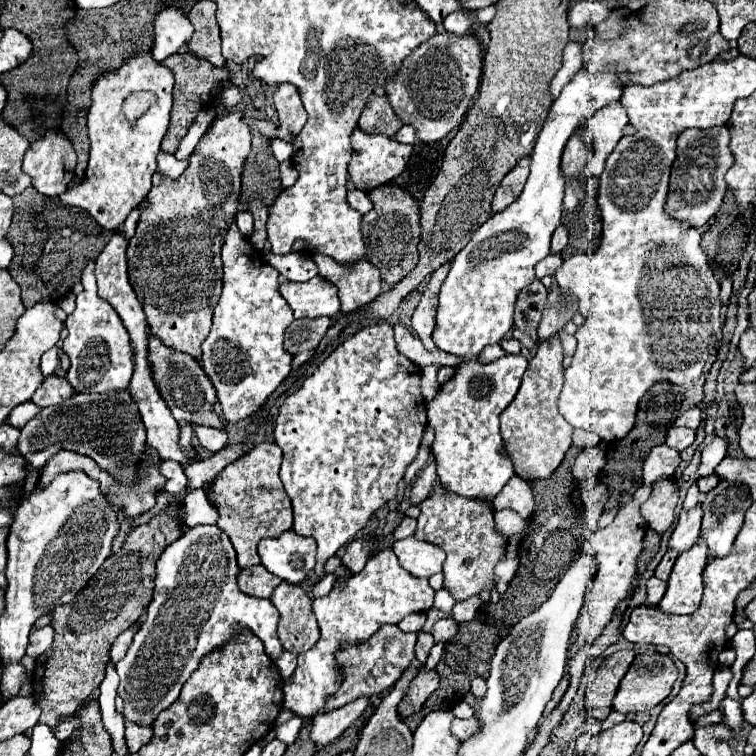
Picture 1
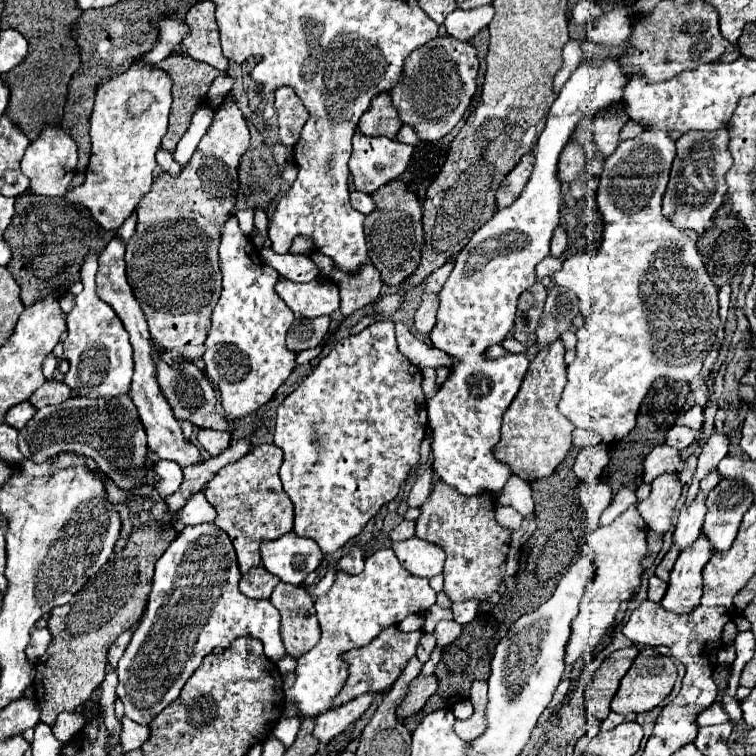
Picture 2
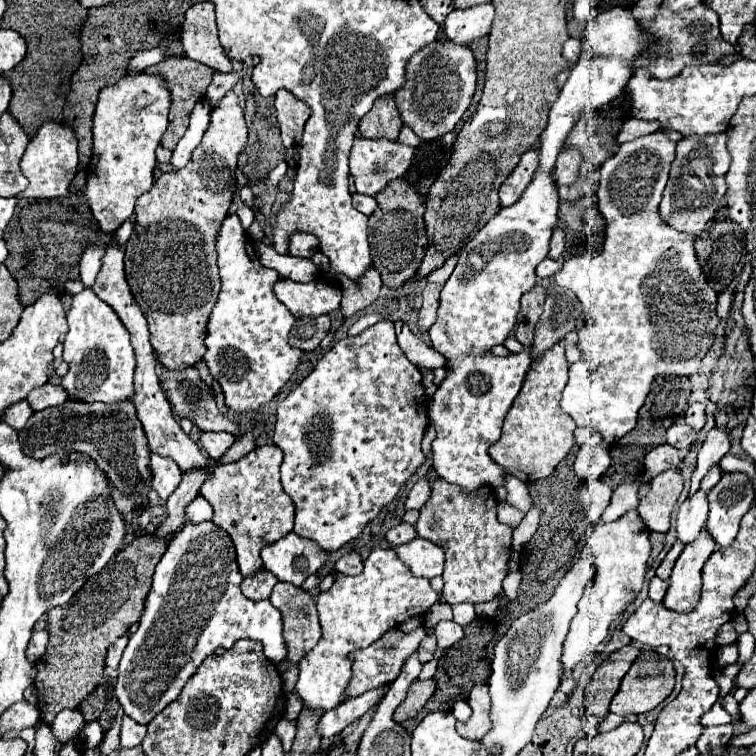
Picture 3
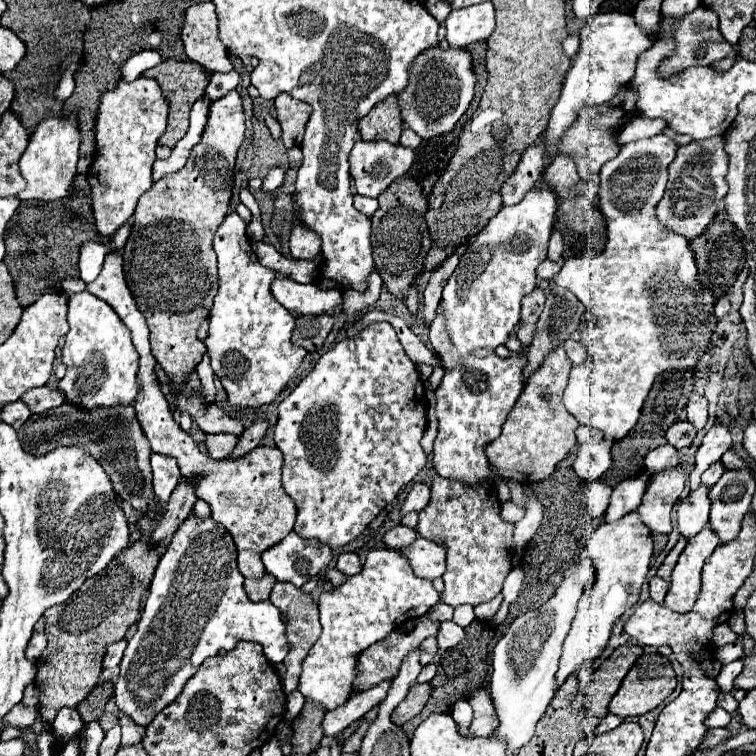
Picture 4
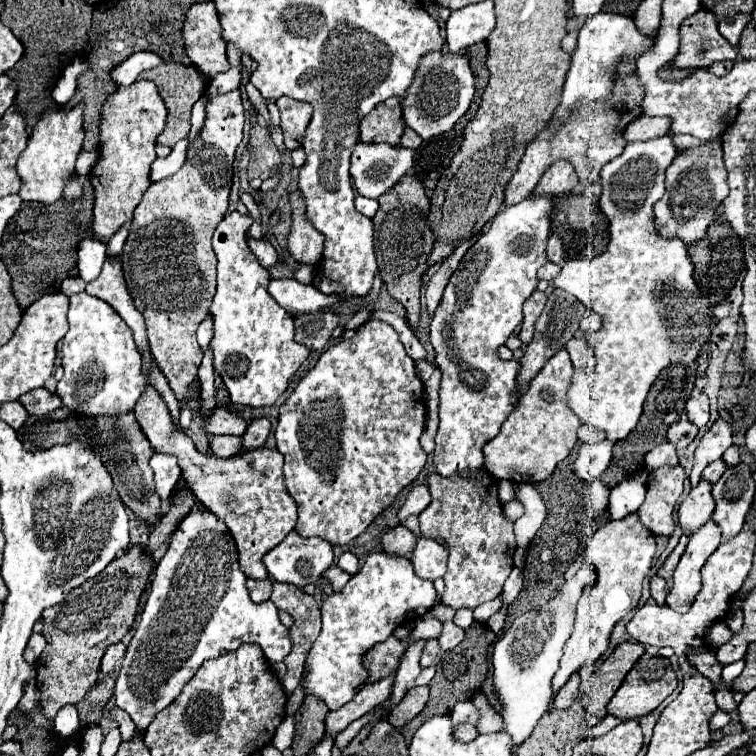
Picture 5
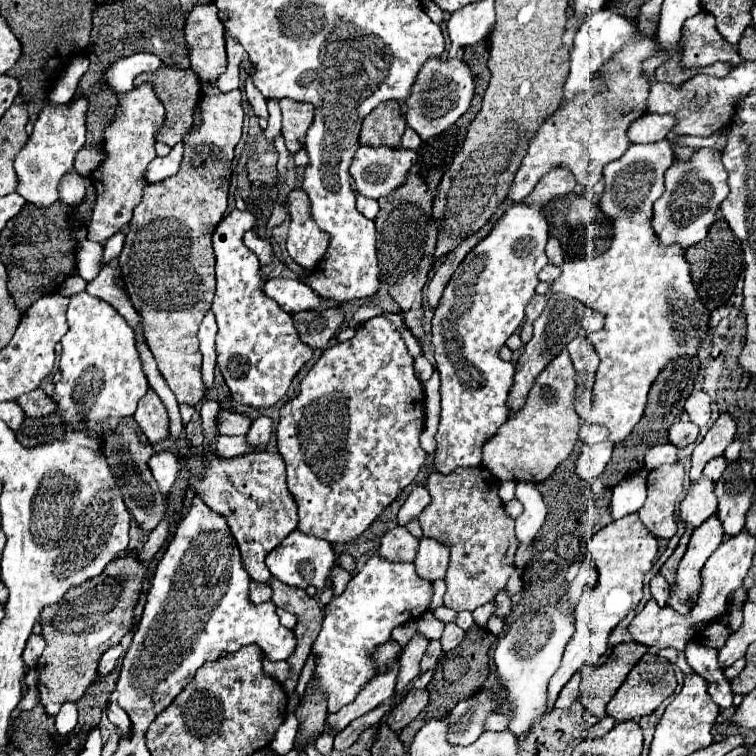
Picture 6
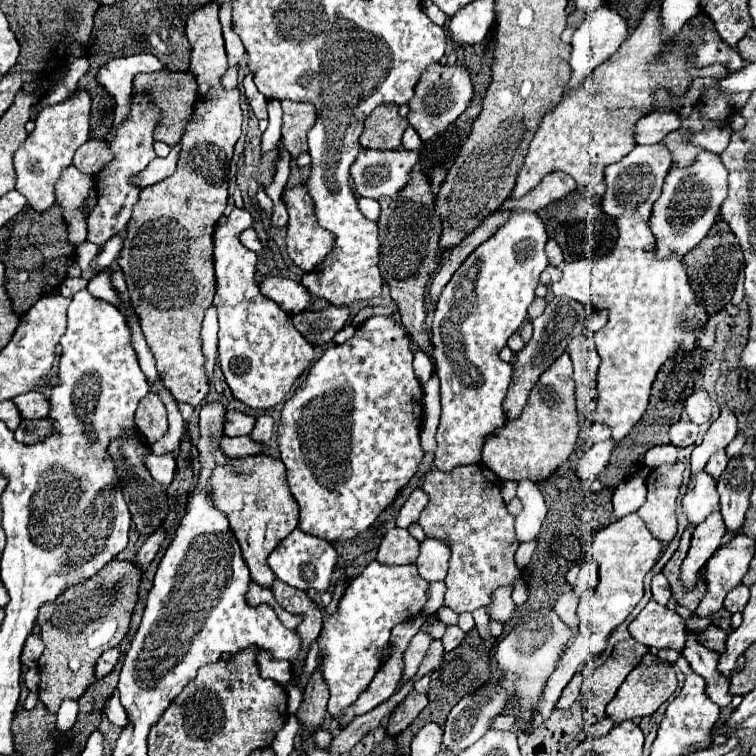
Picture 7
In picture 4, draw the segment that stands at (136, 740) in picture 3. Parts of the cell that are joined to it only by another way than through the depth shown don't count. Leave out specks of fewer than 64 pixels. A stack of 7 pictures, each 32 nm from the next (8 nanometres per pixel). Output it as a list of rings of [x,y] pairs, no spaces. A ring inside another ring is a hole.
[[[118,712],[118,720],[122,724],[122,740],[126,744],[138,744],[142,738],[144,738],[144,728],[140,728],[138,724],[134,724],[128,714],[124,712]]]

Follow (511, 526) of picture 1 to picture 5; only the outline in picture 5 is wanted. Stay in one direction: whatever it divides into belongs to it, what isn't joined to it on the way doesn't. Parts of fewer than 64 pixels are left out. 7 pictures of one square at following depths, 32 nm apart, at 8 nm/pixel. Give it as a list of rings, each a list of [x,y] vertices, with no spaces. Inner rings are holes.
[[[510,500],[510,502],[504,504],[504,514],[510,520],[518,520],[524,514],[524,506],[518,500]]]

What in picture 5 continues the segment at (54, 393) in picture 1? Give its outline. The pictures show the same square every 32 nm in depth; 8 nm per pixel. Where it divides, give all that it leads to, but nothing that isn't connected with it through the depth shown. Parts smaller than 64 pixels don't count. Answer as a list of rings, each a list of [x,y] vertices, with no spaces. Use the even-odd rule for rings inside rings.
[[[36,388],[30,394],[24,394],[22,398],[18,398],[18,402],[22,402],[22,406],[26,408],[28,414],[38,416],[38,418],[60,408],[60,398],[52,392],[48,392],[46,388]]]

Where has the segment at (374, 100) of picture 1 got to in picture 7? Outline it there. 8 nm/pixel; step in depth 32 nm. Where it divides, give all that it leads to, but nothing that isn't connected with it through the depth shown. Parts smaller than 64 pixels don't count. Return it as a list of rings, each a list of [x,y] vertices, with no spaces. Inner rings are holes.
[[[378,106],[364,122],[360,144],[372,150],[400,150],[406,126],[408,120],[400,118],[396,106]]]

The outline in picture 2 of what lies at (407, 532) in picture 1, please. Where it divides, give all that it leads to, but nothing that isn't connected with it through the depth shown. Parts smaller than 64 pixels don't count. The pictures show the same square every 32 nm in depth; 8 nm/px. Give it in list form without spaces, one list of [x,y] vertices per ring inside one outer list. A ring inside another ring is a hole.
[[[402,520],[402,522],[400,522],[388,536],[390,536],[392,542],[402,542],[402,540],[414,538],[414,522],[410,522],[410,520]]]

